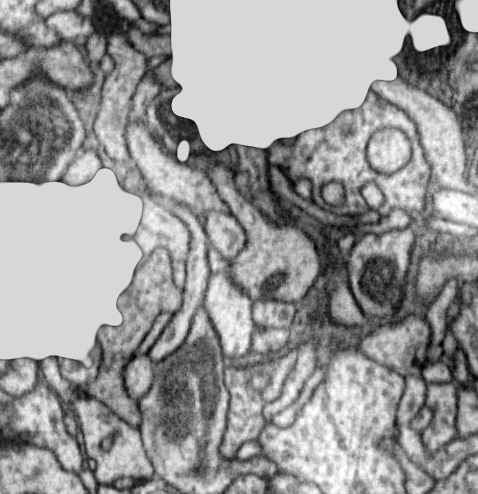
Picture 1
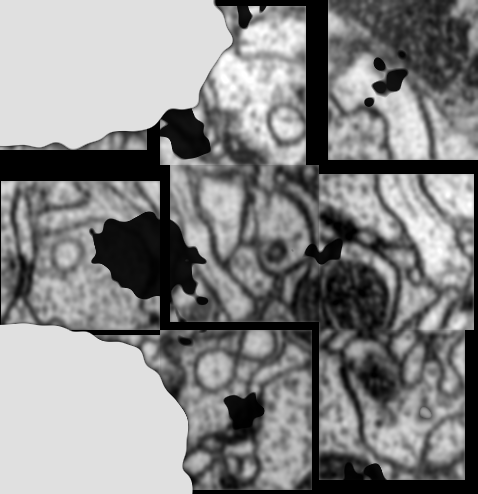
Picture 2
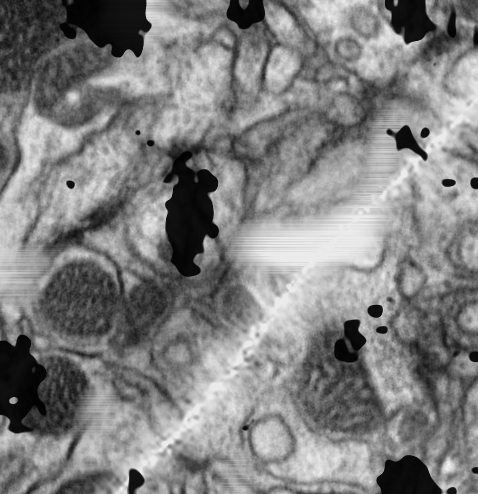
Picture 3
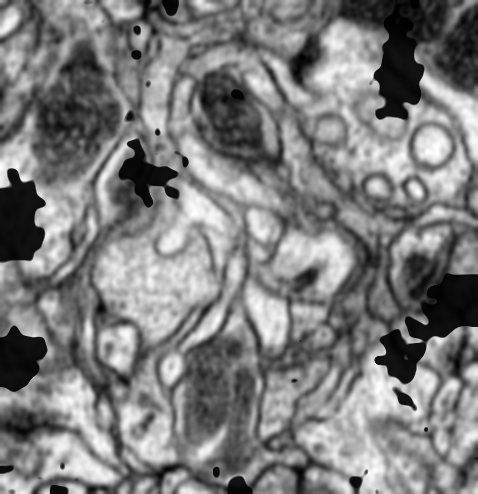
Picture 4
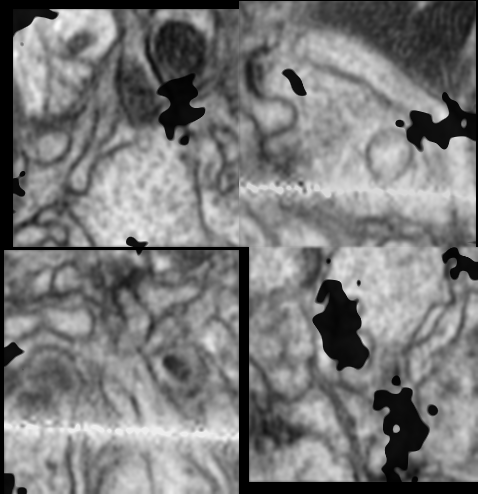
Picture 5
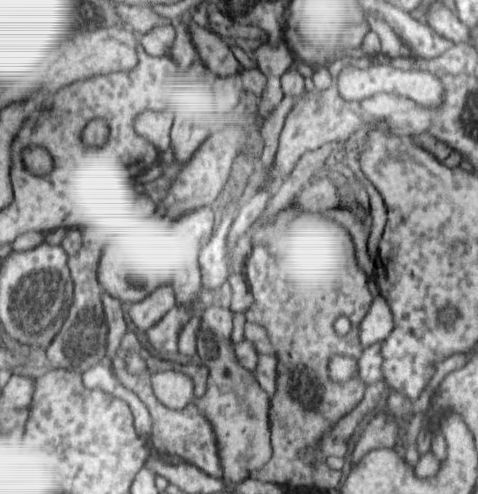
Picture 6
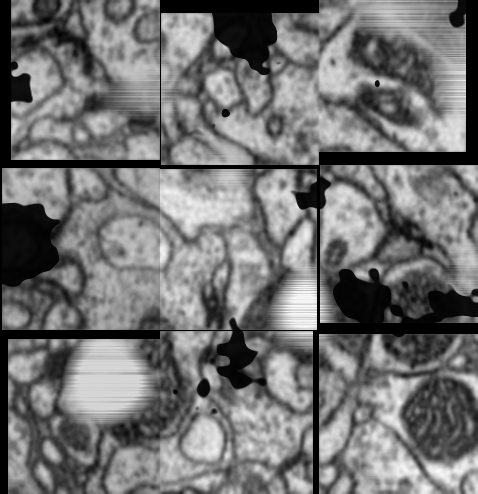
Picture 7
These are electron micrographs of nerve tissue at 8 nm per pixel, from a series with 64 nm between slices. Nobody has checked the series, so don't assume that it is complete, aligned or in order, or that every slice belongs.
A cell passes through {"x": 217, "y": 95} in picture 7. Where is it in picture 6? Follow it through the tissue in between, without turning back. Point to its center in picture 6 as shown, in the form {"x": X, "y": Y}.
{"x": 225, "y": 90}

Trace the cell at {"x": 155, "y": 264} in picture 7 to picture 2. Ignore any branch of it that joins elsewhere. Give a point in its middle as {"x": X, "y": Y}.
{"x": 67, "y": 254}

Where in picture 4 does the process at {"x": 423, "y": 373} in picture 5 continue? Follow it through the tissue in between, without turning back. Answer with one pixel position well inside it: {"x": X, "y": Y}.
{"x": 170, "y": 370}

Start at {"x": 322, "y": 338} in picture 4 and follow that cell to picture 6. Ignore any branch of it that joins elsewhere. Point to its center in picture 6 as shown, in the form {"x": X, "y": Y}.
{"x": 163, "y": 337}

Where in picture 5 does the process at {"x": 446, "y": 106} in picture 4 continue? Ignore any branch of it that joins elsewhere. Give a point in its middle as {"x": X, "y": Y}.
{"x": 342, "y": 52}

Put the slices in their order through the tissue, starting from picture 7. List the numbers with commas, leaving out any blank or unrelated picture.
7, 3, 2, 6, 5, 1, 4

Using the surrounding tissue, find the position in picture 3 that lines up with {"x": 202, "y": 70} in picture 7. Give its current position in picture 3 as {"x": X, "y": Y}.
{"x": 302, "y": 47}

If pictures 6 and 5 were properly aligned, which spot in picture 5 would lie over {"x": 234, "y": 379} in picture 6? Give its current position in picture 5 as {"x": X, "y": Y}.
{"x": 462, "y": 361}

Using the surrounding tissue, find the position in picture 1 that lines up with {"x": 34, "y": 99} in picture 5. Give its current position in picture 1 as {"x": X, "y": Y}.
{"x": 236, "y": 333}

